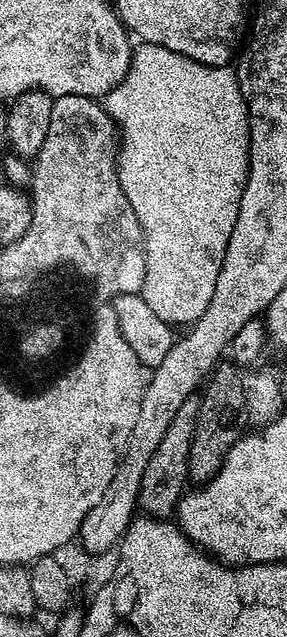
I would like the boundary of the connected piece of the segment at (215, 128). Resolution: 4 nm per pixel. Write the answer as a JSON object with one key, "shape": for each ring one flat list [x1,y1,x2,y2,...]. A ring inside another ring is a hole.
{"shape":[[137,43,132,49,132,61,126,78,118,86,114,86,102,97,104,109,118,129,118,171,120,185,134,206,134,214,138,214,138,222,144,235,146,250,146,282,143,298,149,303,151,310,160,319,171,326,191,326,196,319,203,316,206,306,210,306,210,298,214,298,214,282,218,282,218,274,222,270,222,258,226,254,226,246,230,242,230,234,234,230,234,222,238,218,238,210,242,202,242,190,248,180,248,147,250,146,250,130,248,129,248,107,242,98,240,83,231,67,211,68,202,62,194,62,174,50,166,50,166,46]]}

